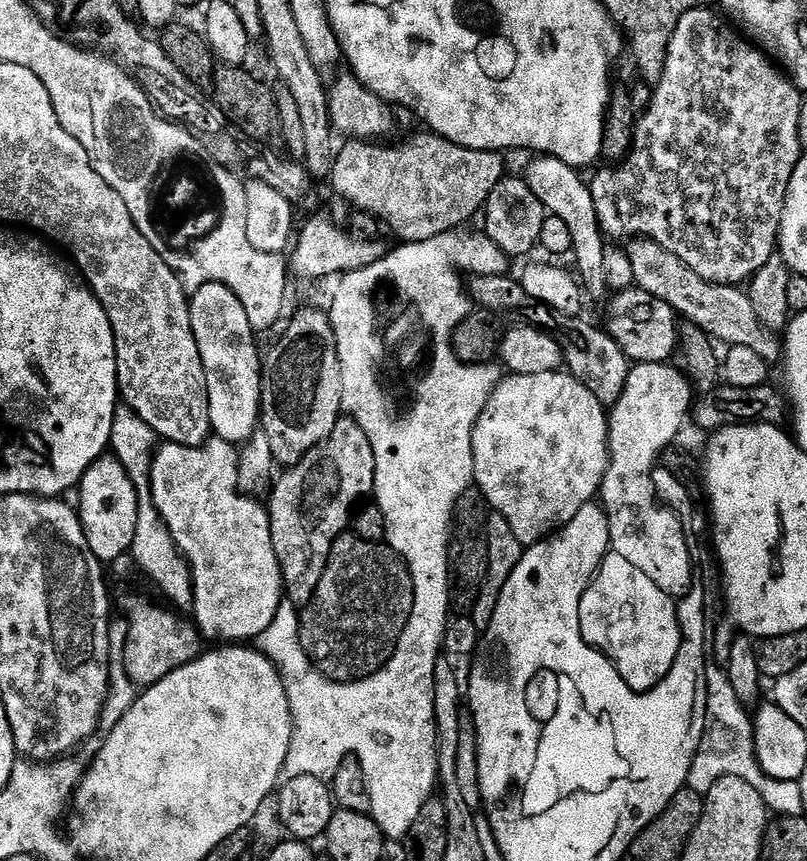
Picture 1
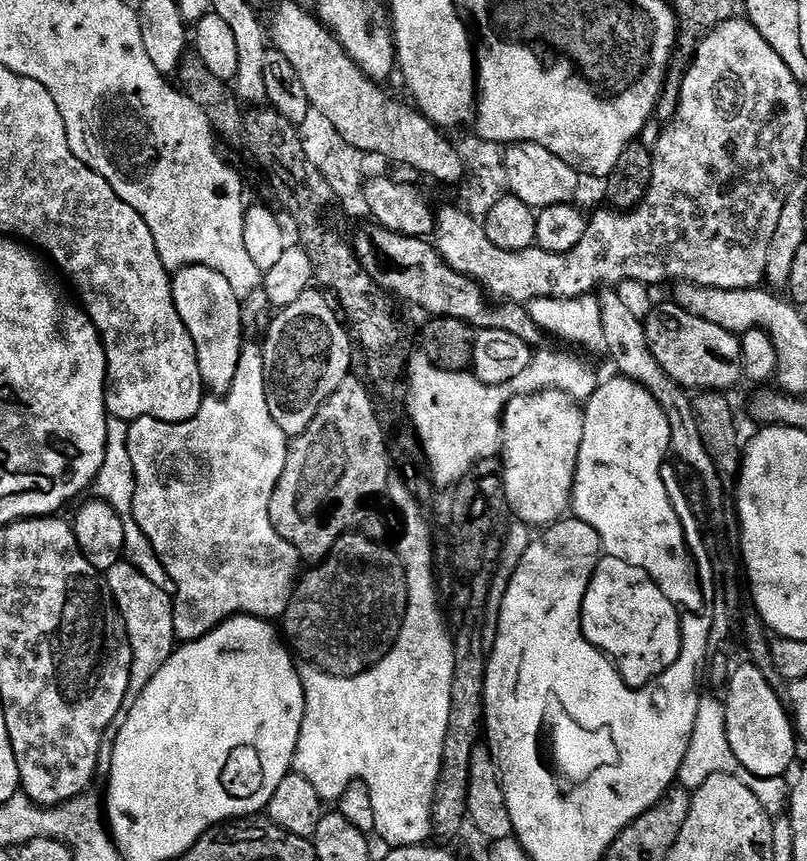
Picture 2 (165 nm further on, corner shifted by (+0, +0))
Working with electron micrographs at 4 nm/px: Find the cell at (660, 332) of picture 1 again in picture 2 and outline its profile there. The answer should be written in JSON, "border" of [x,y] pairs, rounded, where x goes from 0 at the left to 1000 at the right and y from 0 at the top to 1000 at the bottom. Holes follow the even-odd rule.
{"border":[[[836,351],[829,353],[814,352],[809,357],[803,369],[798,372],[800,383],[800,397],[805,397],[805,407],[810,416],[815,416],[815,425],[830,437],[830,439],[843,446],[849,453],[903,453],[912,445],[918,445],[921,438],[921,402],[918,391],[913,387],[897,382],[892,377],[886,377],[875,369],[866,368],[865,365],[853,364]]]}

